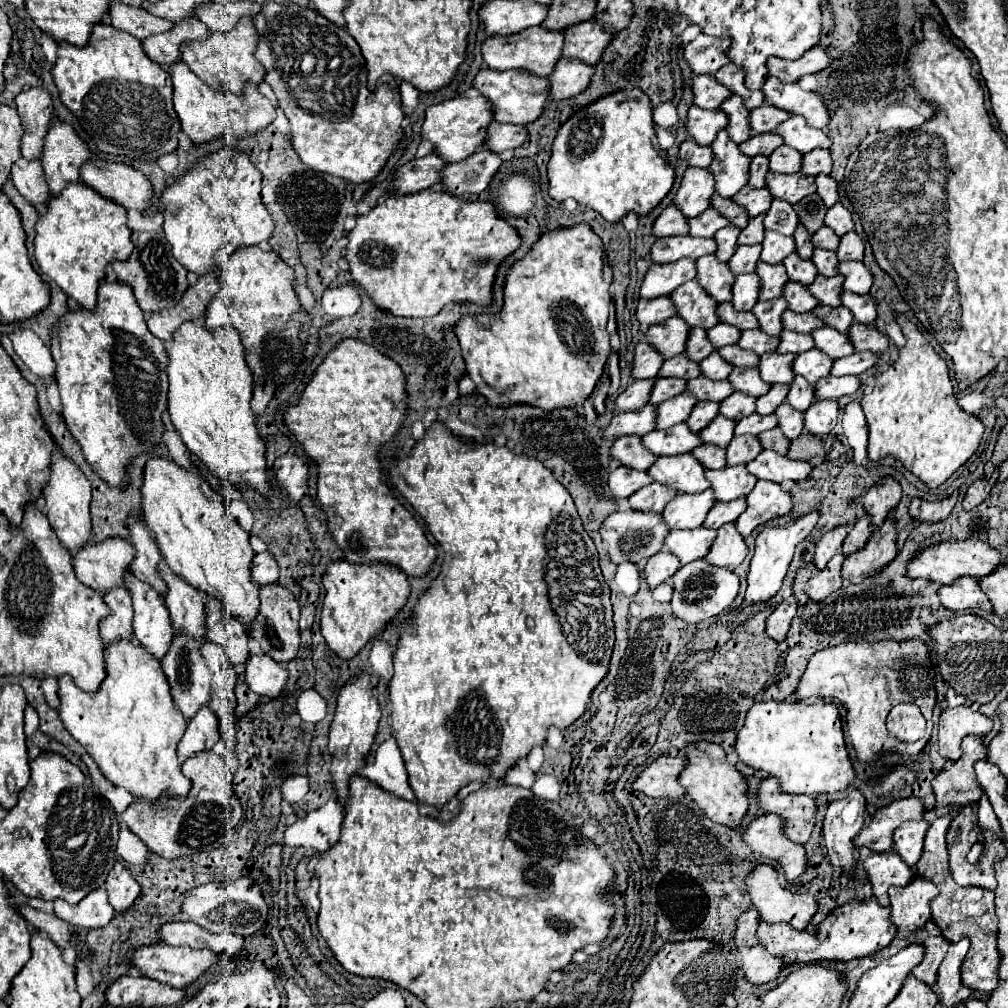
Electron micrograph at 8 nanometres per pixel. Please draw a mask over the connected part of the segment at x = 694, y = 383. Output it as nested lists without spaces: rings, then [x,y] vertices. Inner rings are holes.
[[[697,376],[687,382],[687,392],[695,396],[697,400],[711,400],[711,402],[721,402],[725,396],[733,392],[731,384],[727,380],[709,380],[705,376]]]

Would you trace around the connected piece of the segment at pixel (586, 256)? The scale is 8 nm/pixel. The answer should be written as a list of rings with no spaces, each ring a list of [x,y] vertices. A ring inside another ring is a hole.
[[[577,224],[577,228],[557,228],[553,232],[545,232],[545,236],[539,236],[539,240],[531,246],[531,250],[517,260],[505,276],[505,286],[503,286],[503,306],[499,314],[473,314],[467,318],[461,318],[457,322],[457,338],[461,344],[461,352],[463,352],[463,360],[467,366],[467,374],[469,378],[475,382],[477,392],[483,394],[487,398],[487,402],[491,406],[509,406],[509,404],[531,404],[543,410],[553,410],[553,408],[573,408],[575,404],[583,404],[583,400],[593,392],[605,360],[609,356],[611,344],[609,344],[609,336],[605,334],[605,326],[607,326],[607,318],[609,318],[609,302],[611,302],[611,294],[609,294],[609,284],[603,282],[603,242],[601,238],[593,232],[593,228],[589,228],[587,224]],[[519,384],[519,392],[517,394],[501,394],[507,388]]]

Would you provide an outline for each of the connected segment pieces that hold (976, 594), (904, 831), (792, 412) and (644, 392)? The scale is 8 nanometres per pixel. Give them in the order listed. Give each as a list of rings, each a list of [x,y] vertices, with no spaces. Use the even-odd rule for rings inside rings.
[[[963,576],[961,580],[955,580],[949,586],[941,586],[937,590],[937,598],[941,600],[941,604],[945,608],[949,608],[953,612],[967,612],[973,608],[991,610],[989,598],[983,594],[977,580],[973,580],[969,576]]]
[[[925,820],[919,822],[909,822],[909,824],[901,824],[901,828],[897,828],[897,832],[893,834],[893,850],[905,860],[905,864],[915,866],[921,852],[923,852],[923,836],[927,832],[929,824]]]
[[[783,402],[783,404],[777,408],[775,416],[777,416],[777,422],[779,422],[777,426],[781,428],[781,432],[783,432],[789,440],[793,440],[793,438],[797,438],[797,436],[801,434],[801,430],[803,430],[803,414],[797,412],[793,406],[789,406],[787,402]]]
[[[633,380],[613,402],[615,412],[633,412],[649,402],[649,394],[655,380]]]

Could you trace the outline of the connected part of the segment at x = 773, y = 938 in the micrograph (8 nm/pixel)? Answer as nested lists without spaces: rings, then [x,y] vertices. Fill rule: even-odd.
[[[759,922],[757,928],[757,940],[761,942],[761,946],[775,956],[787,954],[787,952],[809,952],[817,948],[817,940],[813,936],[813,932],[805,930],[805,932],[797,932],[793,926],[789,924],[765,924]]]

